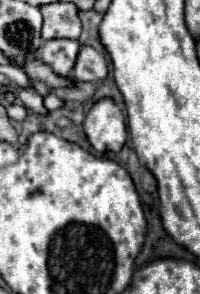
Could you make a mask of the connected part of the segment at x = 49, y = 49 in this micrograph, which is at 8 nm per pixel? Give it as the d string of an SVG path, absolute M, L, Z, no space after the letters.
M47 40L39 48L39 54L43 62L51 64L55 72L61 76L69 76L71 68L75 66L75 56L79 52L79 42L77 40Z

